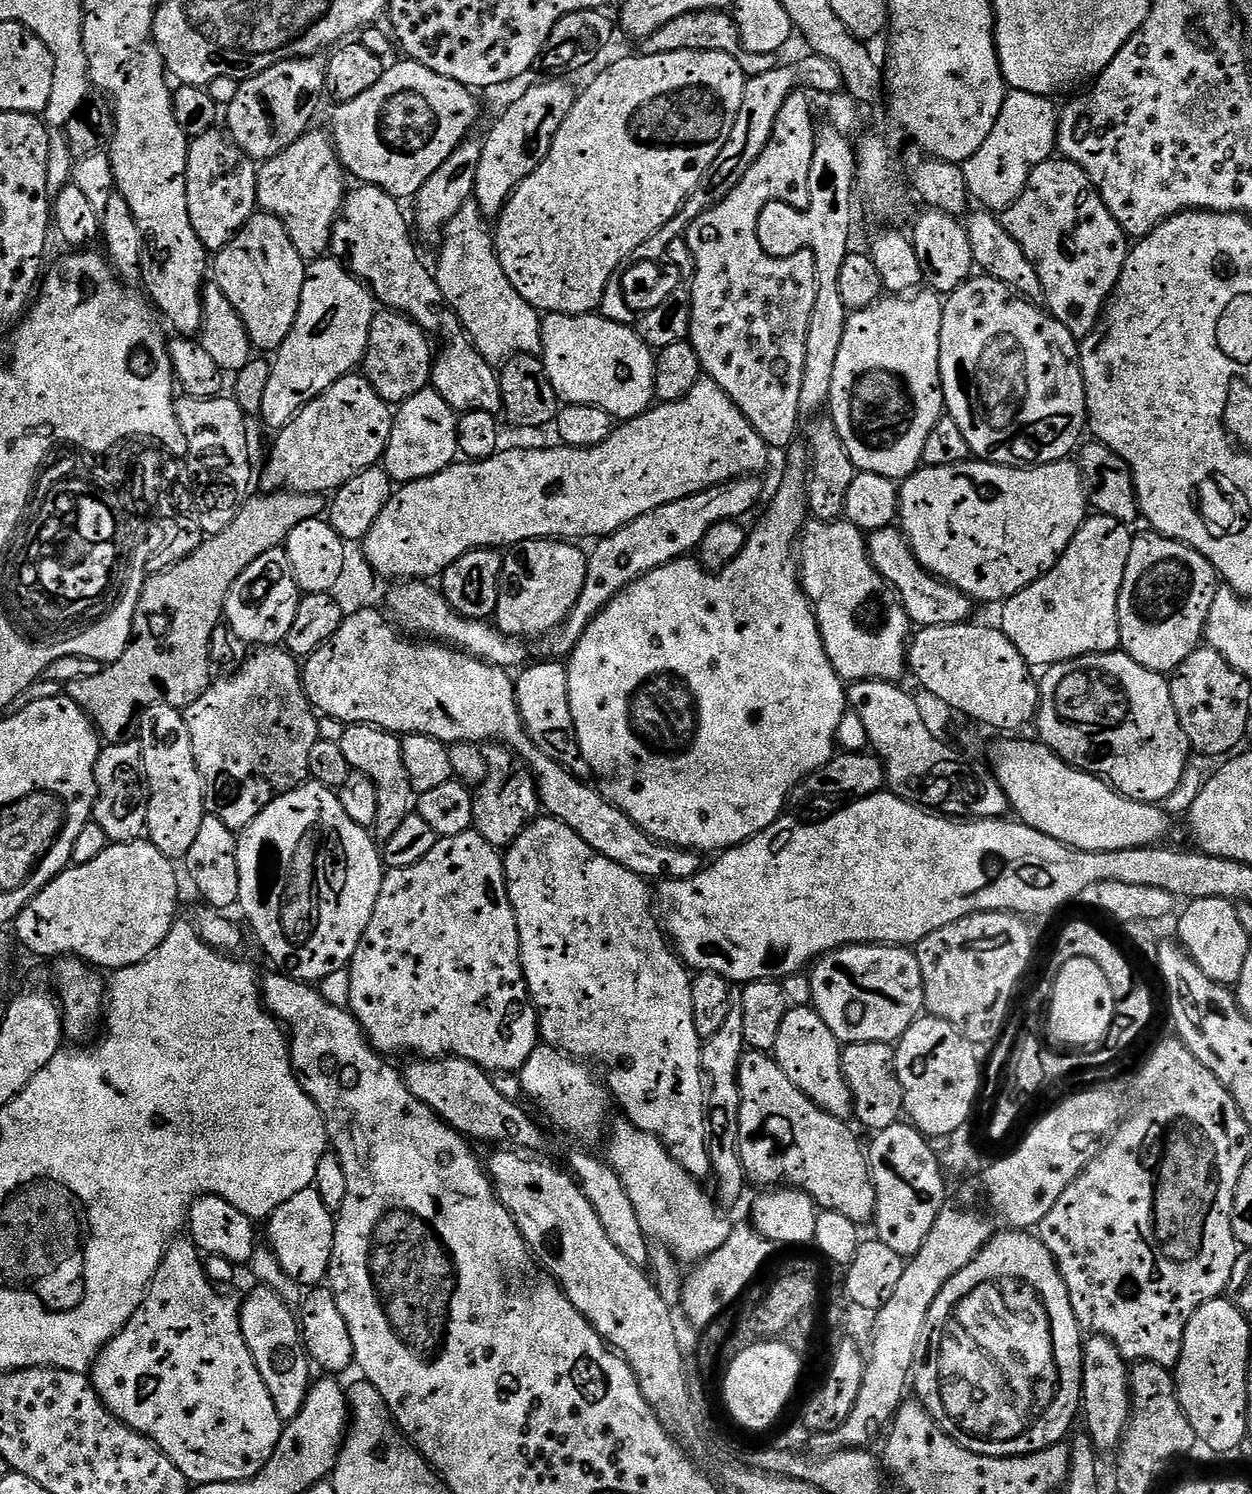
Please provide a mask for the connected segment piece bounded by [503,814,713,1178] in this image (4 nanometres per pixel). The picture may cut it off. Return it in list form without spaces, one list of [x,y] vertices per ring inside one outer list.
[[[544,814],[532,821],[518,834],[513,844],[509,844],[504,857],[504,881],[510,898],[510,906],[514,910],[514,918],[518,926],[520,939],[520,961],[524,971],[524,980],[528,984],[528,993],[532,996],[532,1005],[536,1008],[536,1018],[540,1021],[541,1041],[549,1048],[556,1048],[564,1055],[573,1057],[581,1062],[601,1064],[604,1068],[612,1068],[608,1072],[606,1088],[611,1099],[624,1111],[623,1119],[633,1124],[639,1132],[654,1134],[664,1143],[666,1150],[695,1178],[713,1175],[712,1163],[708,1158],[708,1126],[706,1123],[706,1081],[704,1069],[700,1067],[700,1049],[702,1041],[694,1026],[694,1002],[692,1001],[692,981],[690,969],[680,959],[675,947],[664,937],[656,916],[652,913],[654,892],[650,889],[649,881],[643,876],[626,870],[626,866],[618,866],[618,862],[610,862],[602,854],[598,854],[570,826],[560,820],[554,820]]]

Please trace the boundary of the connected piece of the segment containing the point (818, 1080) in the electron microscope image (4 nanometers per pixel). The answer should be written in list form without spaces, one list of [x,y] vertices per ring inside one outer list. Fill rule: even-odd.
[[[789,1007],[782,1027],[778,1030],[778,1042],[774,1049],[776,1065],[823,1112],[829,1112],[839,1120],[847,1121],[853,1115],[852,1095],[842,1070],[842,1045],[836,1035],[822,1022],[816,1009]]]

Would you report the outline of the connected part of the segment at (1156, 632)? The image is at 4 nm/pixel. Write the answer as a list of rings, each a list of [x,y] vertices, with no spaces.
[[[1145,530],[1141,536],[1140,533],[1133,535],[1122,590],[1118,594],[1120,648],[1127,656],[1134,658],[1134,662],[1146,666],[1146,670],[1165,674],[1175,672],[1182,662],[1186,662],[1186,658],[1190,658],[1190,654],[1194,654],[1196,648],[1201,647],[1206,618],[1214,603],[1217,587],[1218,577],[1214,566],[1205,556],[1198,554],[1198,550],[1151,530]]]

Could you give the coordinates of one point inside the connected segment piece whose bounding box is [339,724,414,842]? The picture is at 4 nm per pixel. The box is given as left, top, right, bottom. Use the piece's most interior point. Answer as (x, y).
(377, 753)

